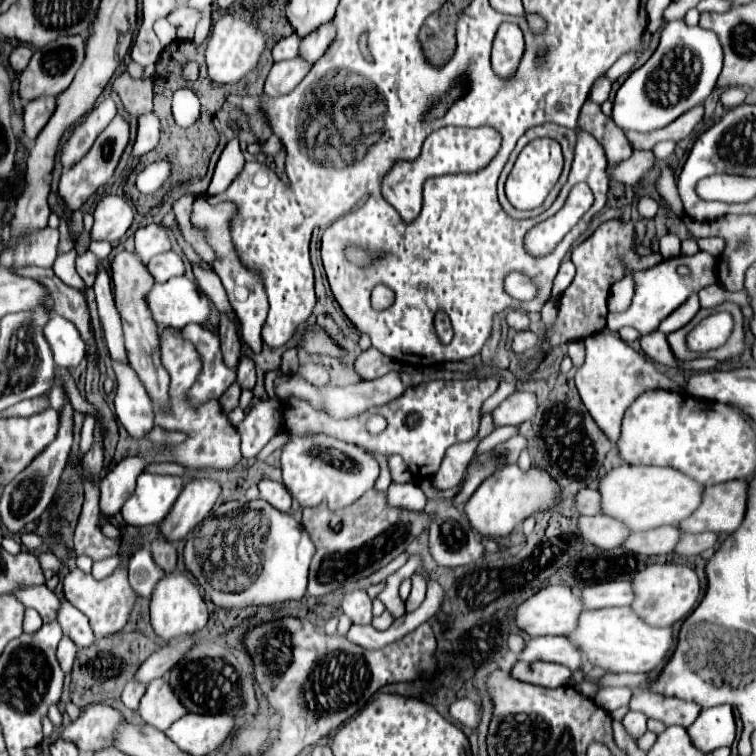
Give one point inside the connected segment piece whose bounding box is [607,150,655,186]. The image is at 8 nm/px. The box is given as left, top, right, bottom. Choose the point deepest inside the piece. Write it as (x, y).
(633, 171)

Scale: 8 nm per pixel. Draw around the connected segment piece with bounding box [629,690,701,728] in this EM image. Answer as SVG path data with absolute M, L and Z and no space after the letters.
M649 690L633 692L629 708L635 712L643 712L647 718L661 720L667 726L679 724L683 728L689 728L701 712L701 708L693 702L685 702L679 698L665 698Z

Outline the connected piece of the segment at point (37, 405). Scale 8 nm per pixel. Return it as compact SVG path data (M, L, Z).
M39 396L39 398L33 398L33 400L27 400L27 402L21 402L19 406L13 406L13 408L7 408L3 410L5 416L29 416L29 414L35 414L35 412L41 412L47 408L47 398L45 396Z

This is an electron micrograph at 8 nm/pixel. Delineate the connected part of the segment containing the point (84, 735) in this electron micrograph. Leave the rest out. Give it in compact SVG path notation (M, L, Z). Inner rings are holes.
M91 704L83 710L81 718L75 720L67 730L65 730L65 738L67 740L73 740L77 744L77 748L81 752L97 752L101 748L107 748L107 746L113 746L115 744L115 730L119 724L123 724L125 716L113 708L113 706L107 706L107 704Z

